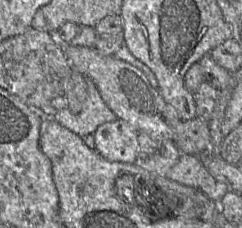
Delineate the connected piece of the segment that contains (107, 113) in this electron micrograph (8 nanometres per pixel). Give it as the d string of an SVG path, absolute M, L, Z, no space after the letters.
M86 78L86 85L87 97L79 113L73 114L66 107L57 110L53 115L59 124L80 137L93 134L102 123L117 119L115 113L103 101L93 81Z

